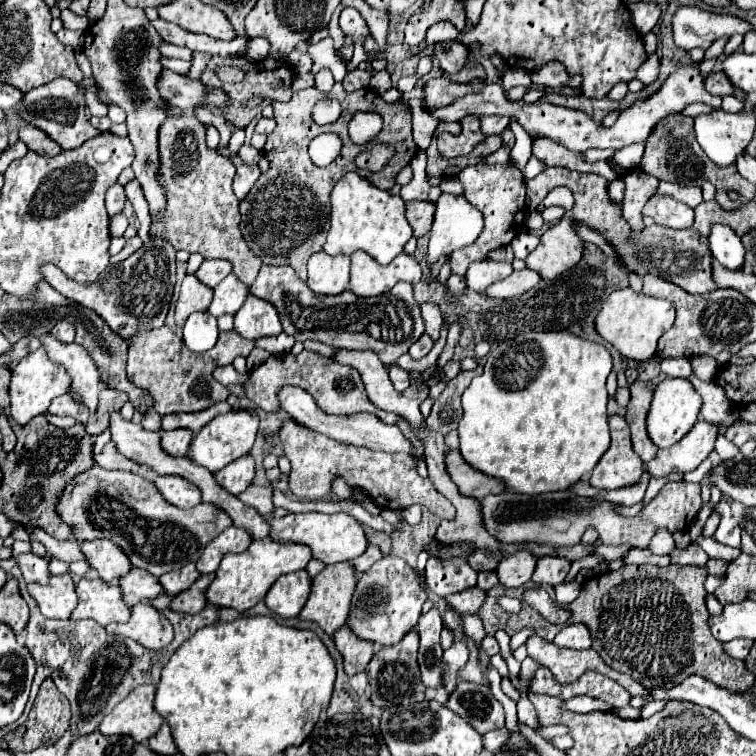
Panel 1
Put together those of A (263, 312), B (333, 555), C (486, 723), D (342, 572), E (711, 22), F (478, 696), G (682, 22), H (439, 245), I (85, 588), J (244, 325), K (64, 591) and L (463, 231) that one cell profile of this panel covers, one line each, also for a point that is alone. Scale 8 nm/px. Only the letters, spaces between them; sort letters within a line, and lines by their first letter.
A J
B
C F
D
E G
H L
I
K

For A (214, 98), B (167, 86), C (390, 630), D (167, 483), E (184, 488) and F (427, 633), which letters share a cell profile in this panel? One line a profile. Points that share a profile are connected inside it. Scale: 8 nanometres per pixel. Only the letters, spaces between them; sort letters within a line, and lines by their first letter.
A B
C
D E
F

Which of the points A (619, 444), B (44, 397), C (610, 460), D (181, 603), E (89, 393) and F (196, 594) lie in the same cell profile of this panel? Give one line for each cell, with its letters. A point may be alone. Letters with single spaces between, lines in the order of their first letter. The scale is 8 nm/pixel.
A C
B
D F
E

